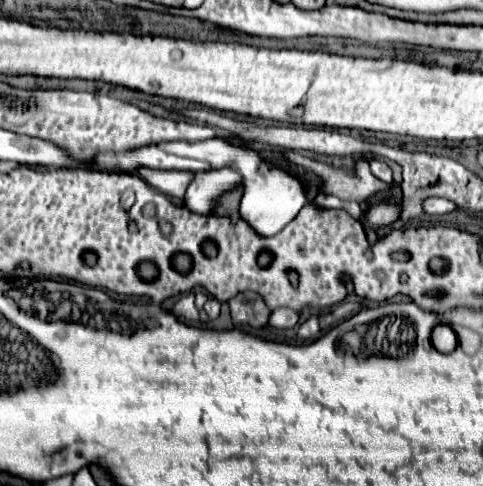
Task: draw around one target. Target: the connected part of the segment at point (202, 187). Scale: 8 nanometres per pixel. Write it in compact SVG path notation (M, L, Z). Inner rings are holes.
M223 168L215 172L199 172L189 184L185 194L185 206L199 214L211 214L213 202L241 184L235 170Z

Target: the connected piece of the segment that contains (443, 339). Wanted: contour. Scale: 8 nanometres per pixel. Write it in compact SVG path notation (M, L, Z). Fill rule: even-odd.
M439 324L439 326L433 328L431 342L443 354L449 354L449 352L453 352L453 348L457 348L457 336L455 336L455 332L449 326L443 326L443 324Z

